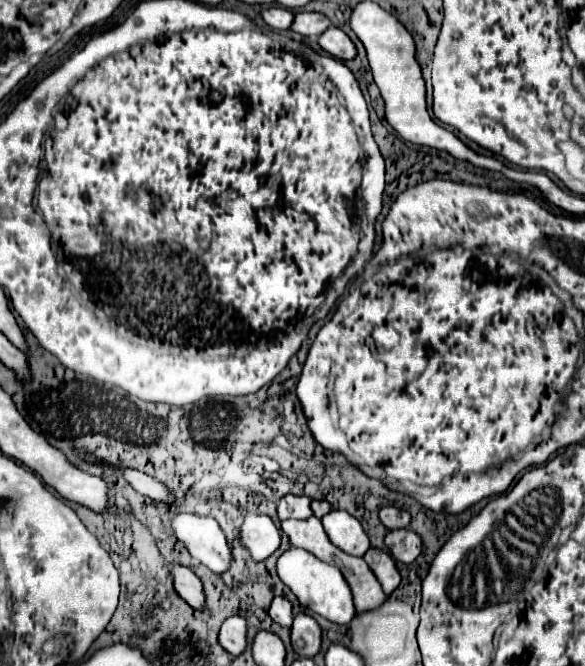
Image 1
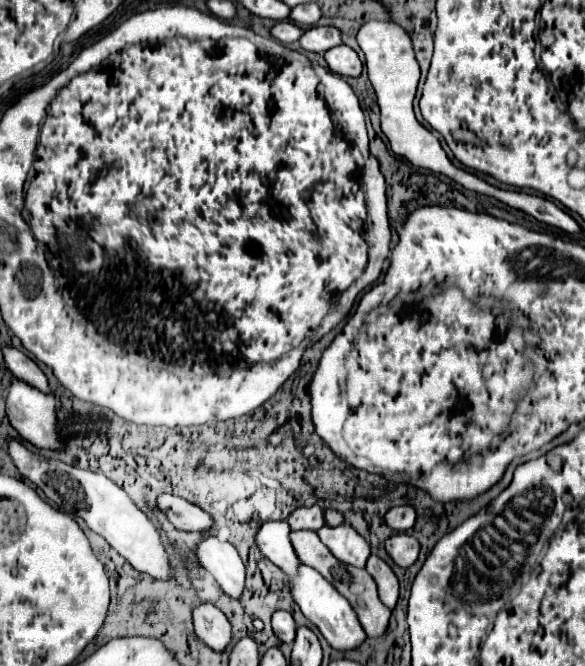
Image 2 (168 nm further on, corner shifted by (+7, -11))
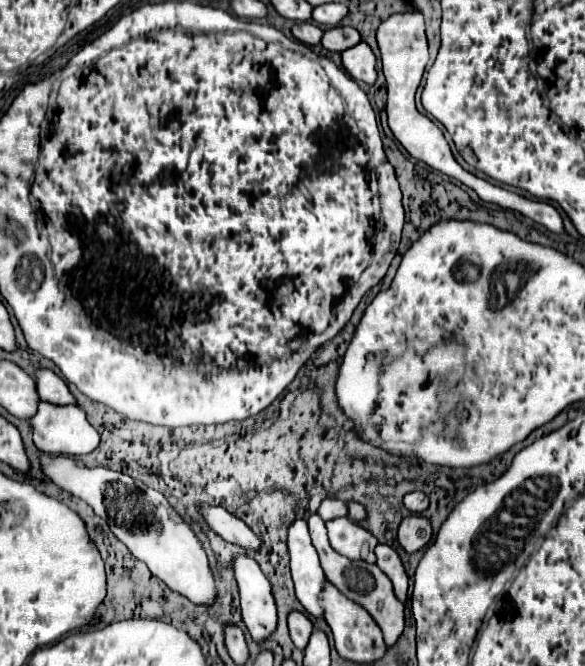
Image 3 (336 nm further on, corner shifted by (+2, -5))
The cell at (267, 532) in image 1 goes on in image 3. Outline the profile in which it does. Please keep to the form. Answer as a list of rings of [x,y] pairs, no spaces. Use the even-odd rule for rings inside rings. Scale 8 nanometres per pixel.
[[[295,520],[289,526],[289,556],[291,556],[291,574],[295,582],[295,592],[305,610],[317,618],[323,618],[323,604],[319,592],[323,590],[327,578],[319,566],[317,552],[309,538],[309,528],[305,520]]]

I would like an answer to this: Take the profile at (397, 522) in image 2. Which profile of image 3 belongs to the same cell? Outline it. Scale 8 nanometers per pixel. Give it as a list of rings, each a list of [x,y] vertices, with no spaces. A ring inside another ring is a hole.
[[[409,492],[405,498],[403,498],[403,504],[407,510],[411,510],[413,514],[421,514],[429,508],[429,498],[427,494],[423,492]]]

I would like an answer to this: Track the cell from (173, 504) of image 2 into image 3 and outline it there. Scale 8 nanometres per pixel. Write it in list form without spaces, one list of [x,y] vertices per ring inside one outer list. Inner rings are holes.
[[[219,506],[203,508],[201,512],[203,512],[209,528],[215,530],[221,538],[241,546],[247,552],[259,552],[259,548],[261,548],[259,536],[241,518],[229,514],[225,508],[219,508]]]

